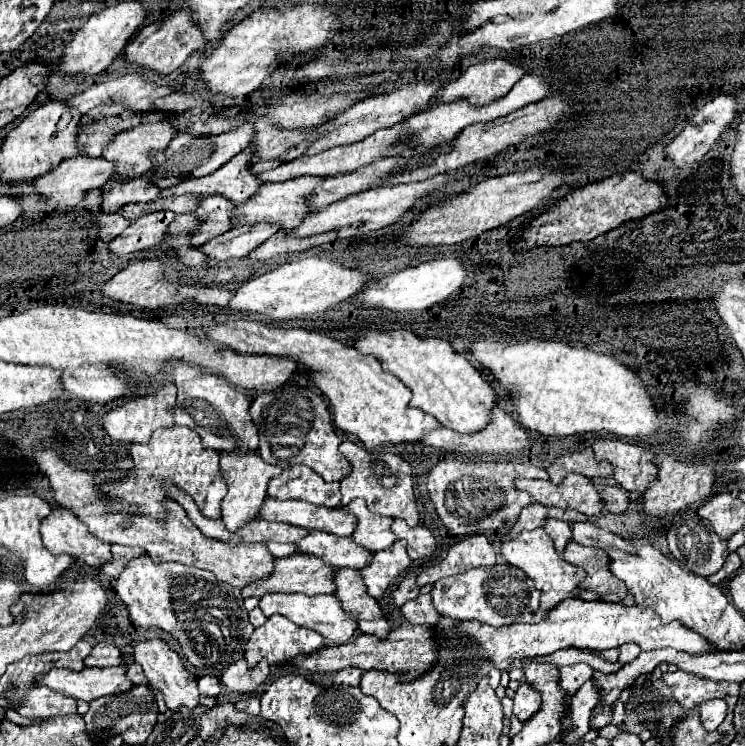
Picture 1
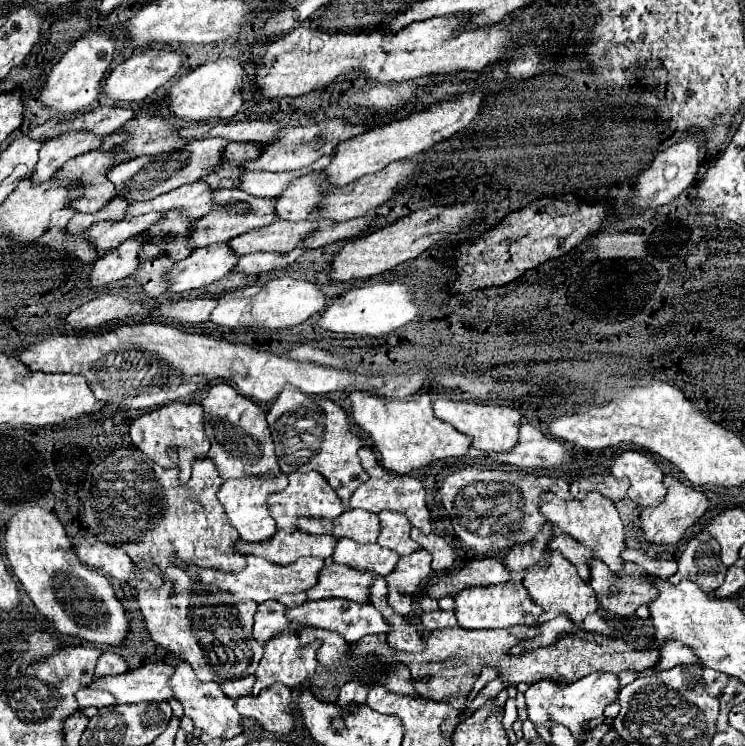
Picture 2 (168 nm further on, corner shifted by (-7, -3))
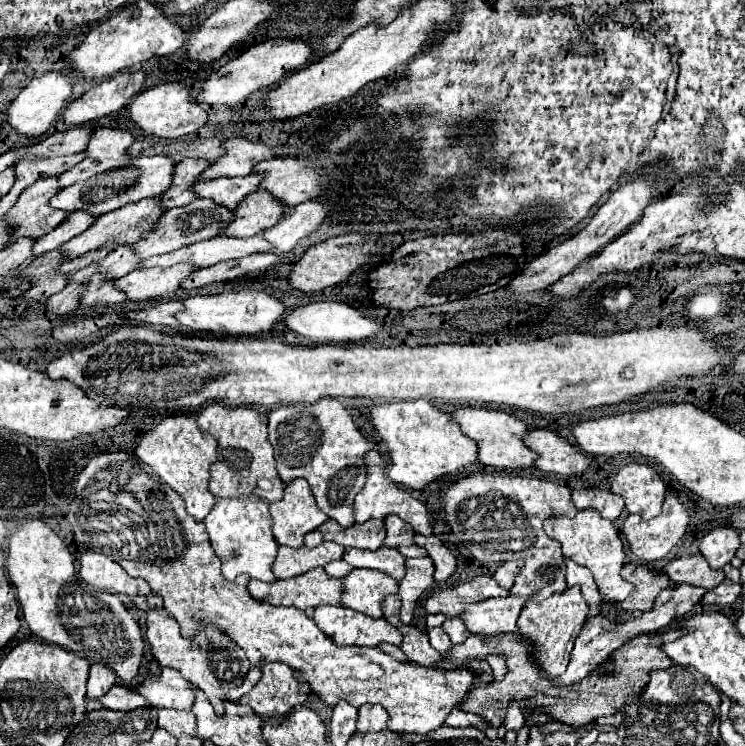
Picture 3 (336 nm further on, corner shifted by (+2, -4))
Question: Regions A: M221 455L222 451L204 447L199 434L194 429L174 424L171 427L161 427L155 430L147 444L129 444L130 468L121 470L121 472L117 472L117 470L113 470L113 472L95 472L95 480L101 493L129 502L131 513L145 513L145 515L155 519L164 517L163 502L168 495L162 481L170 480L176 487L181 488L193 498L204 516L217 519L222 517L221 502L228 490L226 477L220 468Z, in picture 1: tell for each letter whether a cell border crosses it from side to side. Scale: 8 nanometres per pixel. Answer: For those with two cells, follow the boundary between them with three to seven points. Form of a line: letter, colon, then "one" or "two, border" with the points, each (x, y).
A: one

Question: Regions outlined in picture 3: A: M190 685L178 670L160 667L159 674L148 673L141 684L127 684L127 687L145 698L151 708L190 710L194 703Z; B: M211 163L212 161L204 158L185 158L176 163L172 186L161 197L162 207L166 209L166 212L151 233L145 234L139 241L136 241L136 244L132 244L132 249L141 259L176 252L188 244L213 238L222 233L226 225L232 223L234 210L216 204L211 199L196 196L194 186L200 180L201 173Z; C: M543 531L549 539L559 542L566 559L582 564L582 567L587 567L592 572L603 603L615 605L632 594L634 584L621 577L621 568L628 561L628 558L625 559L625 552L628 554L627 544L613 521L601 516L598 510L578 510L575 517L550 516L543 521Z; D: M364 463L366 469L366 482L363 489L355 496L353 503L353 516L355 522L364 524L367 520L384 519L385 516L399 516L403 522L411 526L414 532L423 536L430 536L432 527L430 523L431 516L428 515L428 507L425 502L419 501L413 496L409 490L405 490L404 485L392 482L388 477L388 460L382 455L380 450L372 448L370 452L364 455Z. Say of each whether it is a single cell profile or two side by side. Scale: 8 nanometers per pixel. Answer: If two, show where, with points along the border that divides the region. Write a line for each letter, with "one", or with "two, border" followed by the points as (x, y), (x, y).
A: one
B: two, border (198, 197), (184, 205), (166, 209)
C: one
D: one

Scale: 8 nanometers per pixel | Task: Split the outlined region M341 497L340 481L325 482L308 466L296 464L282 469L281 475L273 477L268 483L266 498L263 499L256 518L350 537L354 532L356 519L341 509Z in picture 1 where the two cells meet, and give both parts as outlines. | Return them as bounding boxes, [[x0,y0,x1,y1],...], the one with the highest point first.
[[267,464,341,508],[257,495,356,537]]

